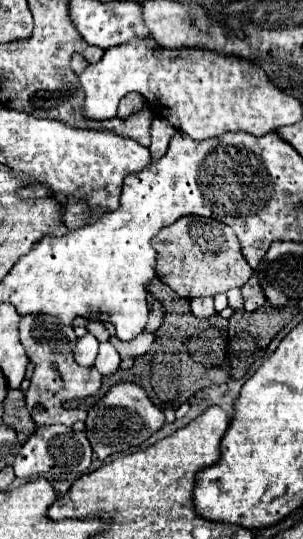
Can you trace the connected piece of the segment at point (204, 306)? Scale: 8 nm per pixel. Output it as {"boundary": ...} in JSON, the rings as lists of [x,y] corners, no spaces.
{"boundary":[[[205,296],[205,298],[193,298],[191,300],[191,312],[197,318],[209,318],[215,314],[215,306],[213,306],[213,298]]]}

